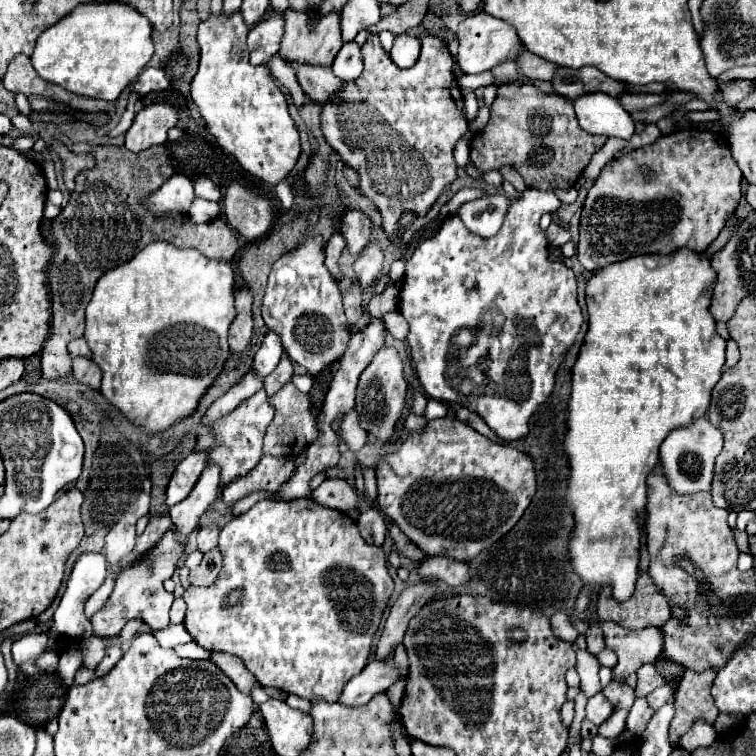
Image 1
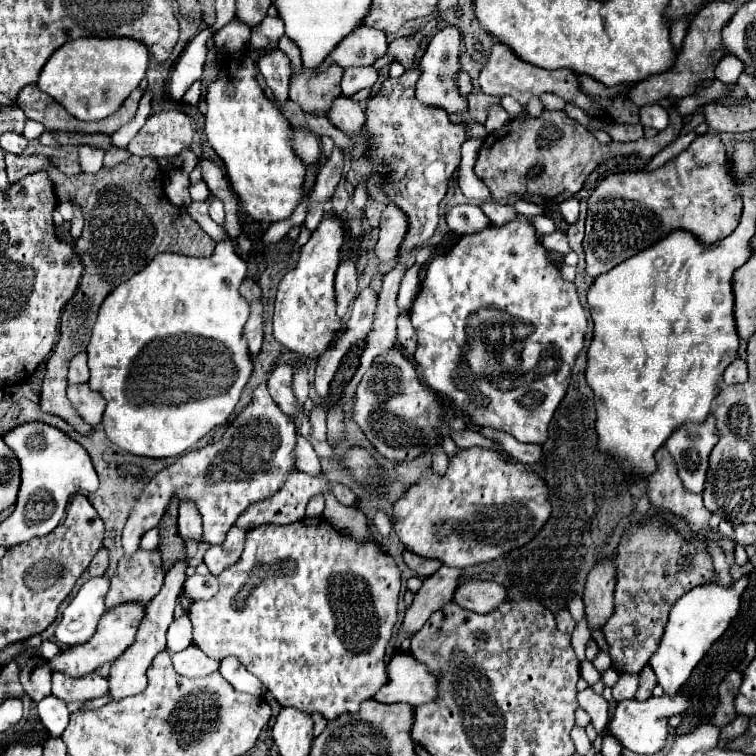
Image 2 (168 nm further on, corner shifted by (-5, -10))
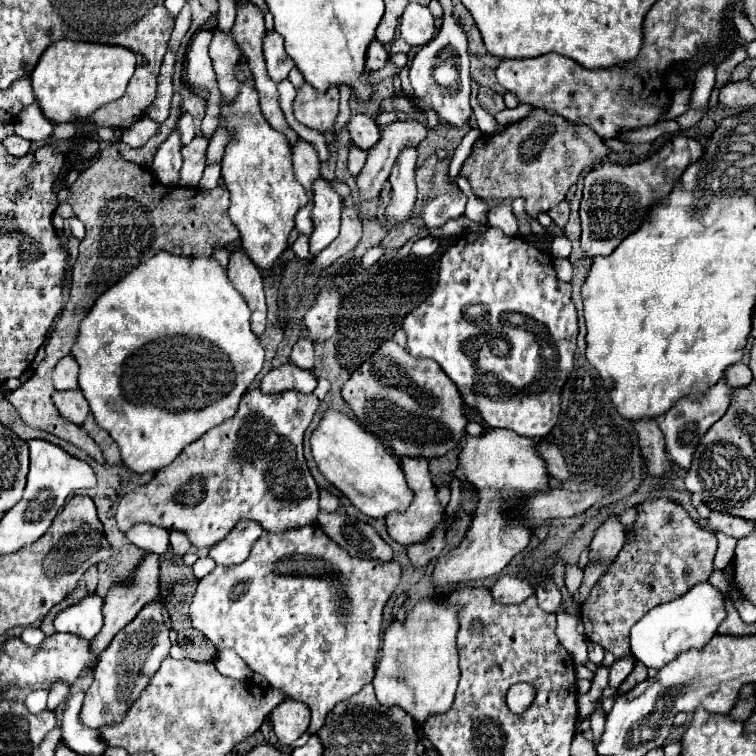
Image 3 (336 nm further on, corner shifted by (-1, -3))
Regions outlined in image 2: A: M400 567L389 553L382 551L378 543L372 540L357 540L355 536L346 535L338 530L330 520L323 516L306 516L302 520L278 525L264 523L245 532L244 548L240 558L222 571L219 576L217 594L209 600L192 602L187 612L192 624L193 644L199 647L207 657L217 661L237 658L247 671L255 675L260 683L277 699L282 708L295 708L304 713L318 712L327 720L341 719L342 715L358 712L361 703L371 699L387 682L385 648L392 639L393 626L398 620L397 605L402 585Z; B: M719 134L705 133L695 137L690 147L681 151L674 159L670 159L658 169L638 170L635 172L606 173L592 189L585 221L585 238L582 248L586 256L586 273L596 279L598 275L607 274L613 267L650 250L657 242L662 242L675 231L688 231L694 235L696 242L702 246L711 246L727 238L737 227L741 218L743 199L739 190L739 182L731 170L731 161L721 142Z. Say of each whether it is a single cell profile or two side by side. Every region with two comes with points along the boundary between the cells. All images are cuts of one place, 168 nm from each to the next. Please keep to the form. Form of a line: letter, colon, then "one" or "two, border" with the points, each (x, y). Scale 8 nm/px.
A: one
B: one

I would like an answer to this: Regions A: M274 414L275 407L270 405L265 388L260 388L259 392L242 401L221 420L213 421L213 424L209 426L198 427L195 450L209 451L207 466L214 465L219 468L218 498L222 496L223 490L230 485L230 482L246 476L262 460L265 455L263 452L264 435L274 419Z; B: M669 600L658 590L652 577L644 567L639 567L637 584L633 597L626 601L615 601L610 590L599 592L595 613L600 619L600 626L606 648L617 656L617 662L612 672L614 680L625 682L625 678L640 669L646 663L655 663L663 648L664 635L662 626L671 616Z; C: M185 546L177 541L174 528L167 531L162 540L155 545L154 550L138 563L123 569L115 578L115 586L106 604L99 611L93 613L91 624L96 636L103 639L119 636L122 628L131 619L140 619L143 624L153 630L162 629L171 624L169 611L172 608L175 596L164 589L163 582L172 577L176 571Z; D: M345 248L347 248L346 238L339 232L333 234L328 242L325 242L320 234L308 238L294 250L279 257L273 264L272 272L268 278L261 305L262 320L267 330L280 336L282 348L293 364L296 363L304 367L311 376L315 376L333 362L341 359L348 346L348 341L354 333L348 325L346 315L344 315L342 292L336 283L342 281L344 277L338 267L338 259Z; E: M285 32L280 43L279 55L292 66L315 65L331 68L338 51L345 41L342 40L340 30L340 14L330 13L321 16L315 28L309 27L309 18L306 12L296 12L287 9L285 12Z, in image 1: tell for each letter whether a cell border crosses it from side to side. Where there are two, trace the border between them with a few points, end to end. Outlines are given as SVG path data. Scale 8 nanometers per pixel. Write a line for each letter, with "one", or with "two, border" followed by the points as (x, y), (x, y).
A: one
B: two, border (601, 622), (611, 620), (632, 629), (645, 626), (660, 628)
C: one
D: two, border (326, 242), (324, 244), (325, 266), (336, 281)
E: one

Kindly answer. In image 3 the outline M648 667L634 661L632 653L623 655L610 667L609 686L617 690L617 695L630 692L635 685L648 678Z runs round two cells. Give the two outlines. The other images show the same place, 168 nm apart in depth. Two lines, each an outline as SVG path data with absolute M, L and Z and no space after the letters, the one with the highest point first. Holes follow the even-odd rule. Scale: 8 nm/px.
M632 653L623 655L613 662L613 665L610 667L609 675L609 686L617 689L620 684L623 683L623 680L631 674L634 668L634 657Z
M636 661L631 674L629 674L629 676L623 680L623 683L617 687L617 695L626 694L627 692L630 692L635 685L645 681L646 678L648 678L647 669L648 667L641 664L641 662Z

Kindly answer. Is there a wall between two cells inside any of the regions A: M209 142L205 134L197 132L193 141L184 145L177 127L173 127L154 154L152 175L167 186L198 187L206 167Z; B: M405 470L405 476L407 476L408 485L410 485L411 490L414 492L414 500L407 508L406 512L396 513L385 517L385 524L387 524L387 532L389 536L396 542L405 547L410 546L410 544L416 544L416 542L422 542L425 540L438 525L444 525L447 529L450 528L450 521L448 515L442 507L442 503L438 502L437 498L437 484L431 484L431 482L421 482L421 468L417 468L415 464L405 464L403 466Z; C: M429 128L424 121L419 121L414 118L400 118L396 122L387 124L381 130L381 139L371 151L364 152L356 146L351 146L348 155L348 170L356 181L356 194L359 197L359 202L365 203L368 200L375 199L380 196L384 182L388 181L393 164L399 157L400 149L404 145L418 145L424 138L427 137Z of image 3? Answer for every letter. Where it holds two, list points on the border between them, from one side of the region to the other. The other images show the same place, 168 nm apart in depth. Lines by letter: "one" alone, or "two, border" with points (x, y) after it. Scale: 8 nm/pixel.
A: two, border (183, 144), (180, 148), (179, 184)
B: one
C: two, border (367, 152), (363, 167), (354, 177)

